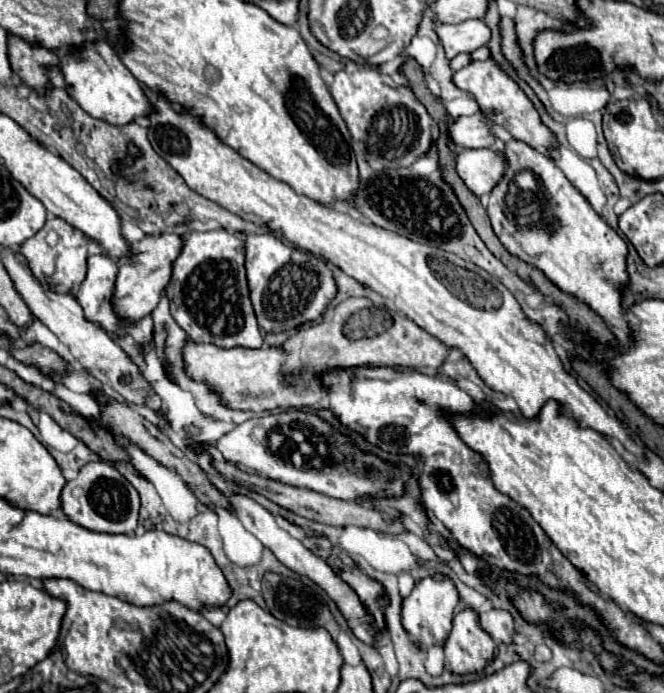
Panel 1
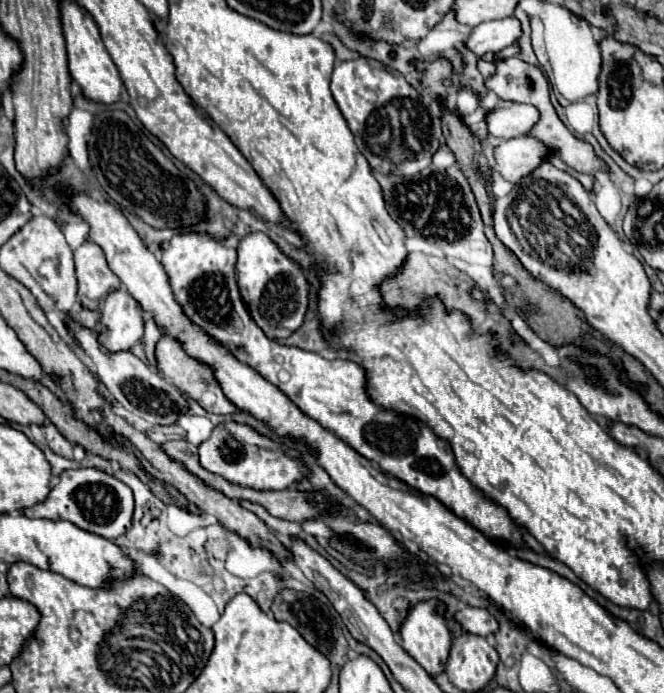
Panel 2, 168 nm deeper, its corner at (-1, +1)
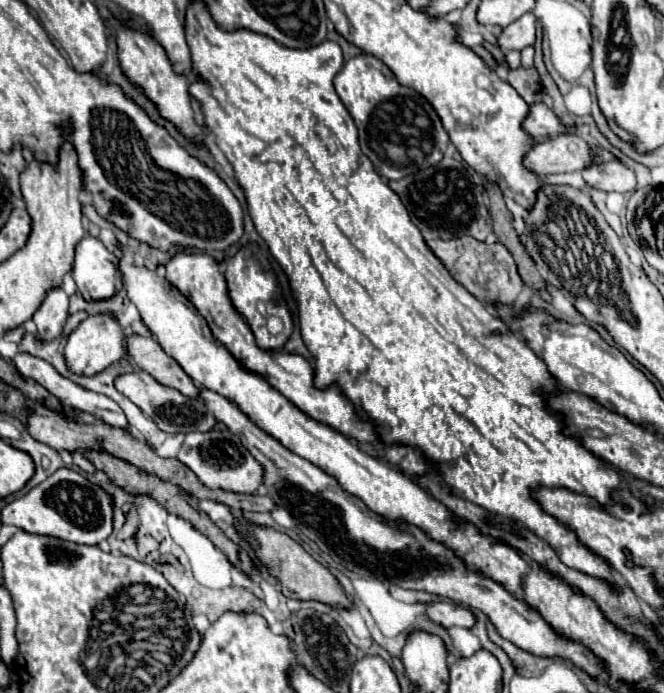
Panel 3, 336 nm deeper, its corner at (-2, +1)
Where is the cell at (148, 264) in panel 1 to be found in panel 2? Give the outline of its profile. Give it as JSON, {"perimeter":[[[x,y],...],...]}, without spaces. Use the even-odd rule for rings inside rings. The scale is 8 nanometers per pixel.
{"perimeter":[[[111,292],[101,304],[99,344],[109,352],[121,352],[135,346],[143,336],[143,310],[127,292]]]}

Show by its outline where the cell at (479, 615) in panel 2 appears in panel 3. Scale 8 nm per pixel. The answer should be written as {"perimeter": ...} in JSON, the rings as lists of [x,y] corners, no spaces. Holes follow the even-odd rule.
{"perimeter":[[[452,602],[432,604],[426,610],[426,614],[430,620],[434,620],[436,624],[442,624],[444,628],[452,628],[452,626],[472,628],[476,624],[476,616],[472,614],[472,610],[468,610],[460,604],[452,604]]]}

